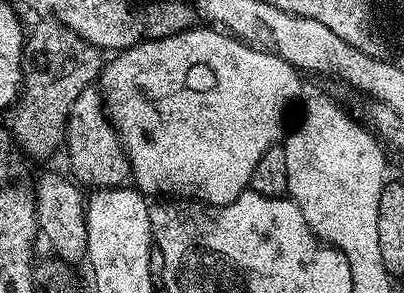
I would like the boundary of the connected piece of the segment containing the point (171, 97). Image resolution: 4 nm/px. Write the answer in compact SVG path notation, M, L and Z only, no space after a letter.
M216 28L200 29L184 30L181 34L152 36L147 39L149 42L141 40L136 45L128 47L127 50L119 51L113 57L116 58L113 62L112 59L105 61L104 69L101 70L98 79L98 89L104 96L106 113L112 119L112 125L115 126L116 132L124 144L124 150L128 154L132 165L131 177L134 182L136 178L135 185L145 195L160 194L156 196L171 196L176 200L195 200L203 202L205 206L225 206L249 189L258 160L262 160L264 153L285 137L284 113L288 110L288 102L294 101L296 93L300 90L301 75L296 67L291 66L287 60L274 53L242 42L239 38L234 38L231 34L221 32Z

